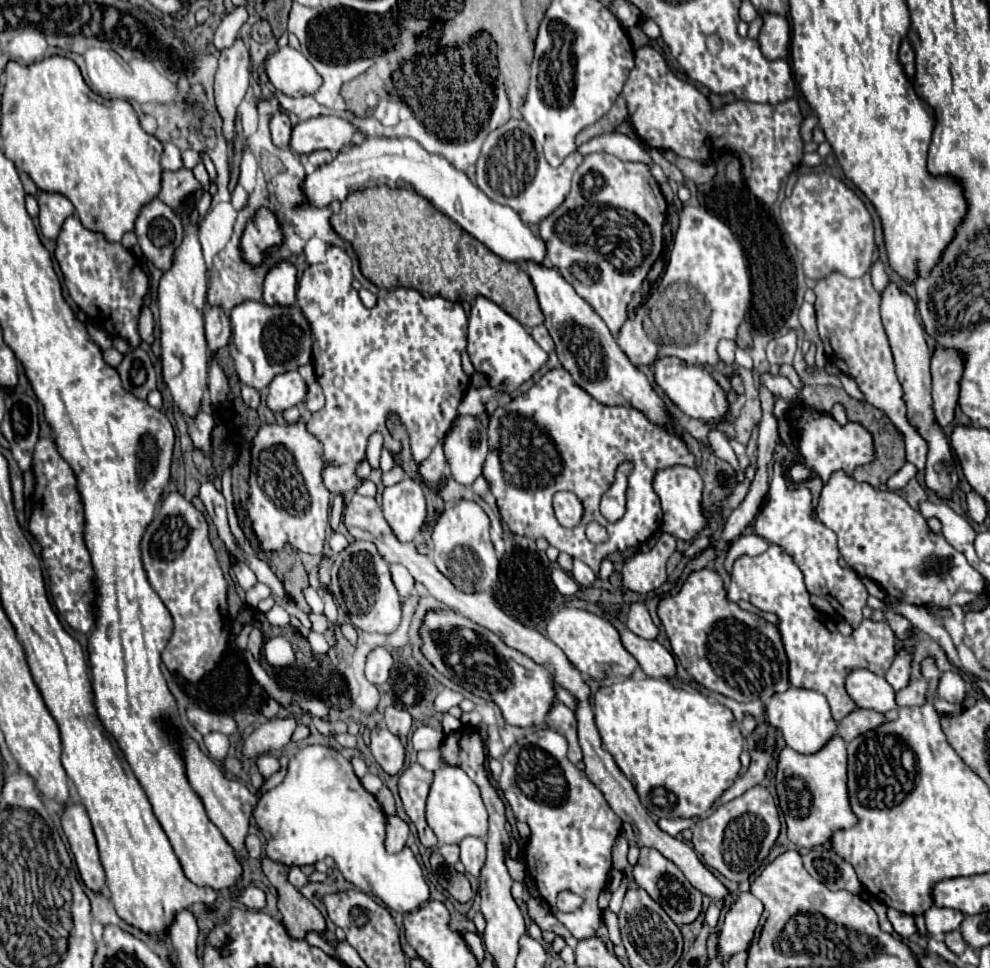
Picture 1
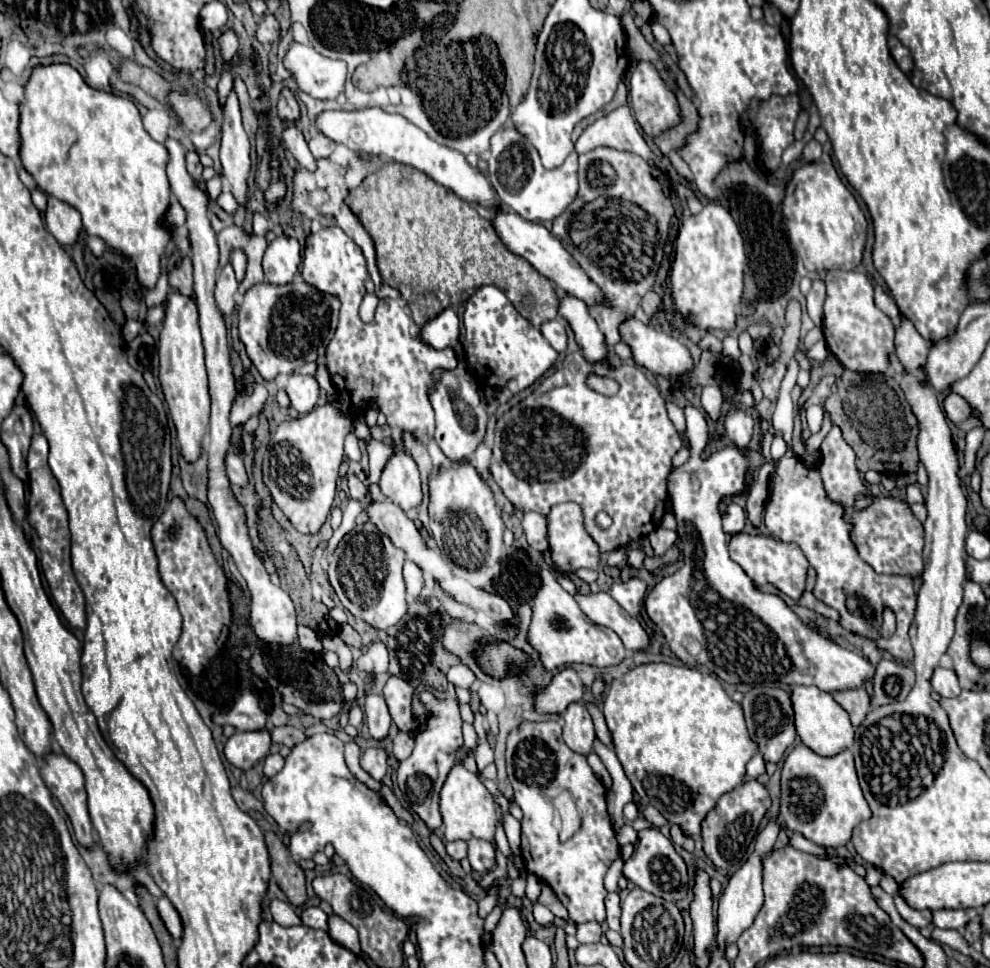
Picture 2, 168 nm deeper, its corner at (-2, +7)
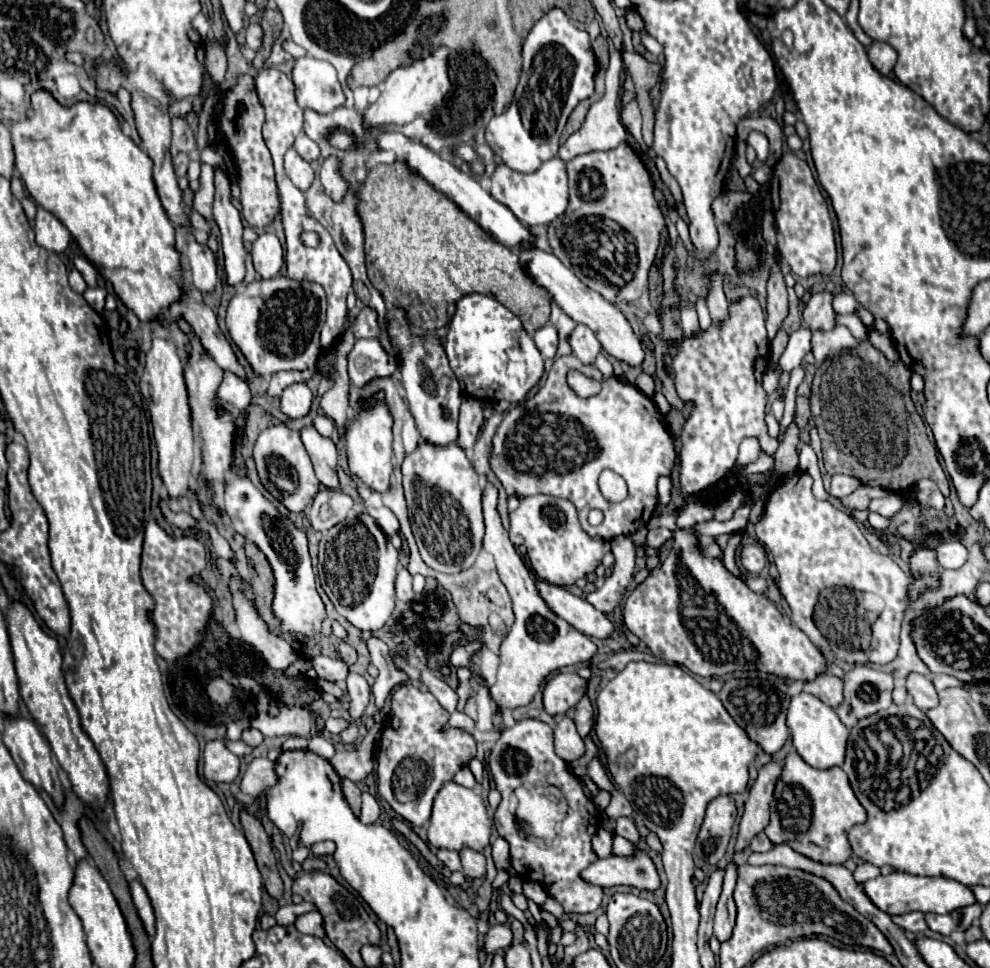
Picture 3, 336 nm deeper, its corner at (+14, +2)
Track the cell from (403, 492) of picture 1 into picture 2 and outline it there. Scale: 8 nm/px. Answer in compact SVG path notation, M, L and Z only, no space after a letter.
M400 445L394 447L394 453L386 461L378 485L382 493L404 511L418 507L422 501L418 467L410 453L400 449Z

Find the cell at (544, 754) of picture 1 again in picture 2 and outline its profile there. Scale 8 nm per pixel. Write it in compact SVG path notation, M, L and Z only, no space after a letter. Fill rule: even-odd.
M556 721L528 723L512 729L506 745L508 781L514 787L514 799L520 805L522 817L522 859L530 873L552 887L574 923L604 921L606 919L606 887L604 875L612 861L620 855L620 845L606 811L606 789L596 779L584 755L568 749L562 739L562 727ZM554 781L554 787L568 789L576 799L582 815L582 827L568 841L560 843L554 827L556 809L542 789Z

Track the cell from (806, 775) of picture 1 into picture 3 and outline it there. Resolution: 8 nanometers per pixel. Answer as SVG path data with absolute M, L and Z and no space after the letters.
M788 752L770 804L770 824L764 830L774 844L788 844L816 862L842 864L850 858L846 832L860 822L866 822L866 810L856 800L848 776L840 766L818 770L806 764L798 752Z

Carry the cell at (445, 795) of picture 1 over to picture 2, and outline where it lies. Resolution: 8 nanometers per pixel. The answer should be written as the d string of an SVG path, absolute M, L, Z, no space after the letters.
M456 765L442 791L440 791L440 813L444 817L444 837L446 841L468 841L472 837L476 839L486 839L486 841L494 841L494 833L496 833L496 823L498 823L498 813L496 813L498 805L494 801L494 797L490 795L490 791L484 787L484 783L478 779L476 773L470 773L464 765Z

